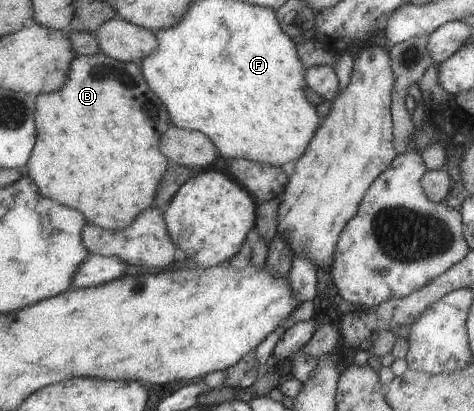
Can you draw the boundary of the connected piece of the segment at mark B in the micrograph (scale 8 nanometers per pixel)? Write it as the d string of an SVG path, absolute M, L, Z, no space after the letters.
M102 52L90 56L78 55L72 60L70 75L67 76L66 84L59 91L40 93L35 95L35 97L35 125L38 129L38 142L36 142L34 150L31 152L31 158L28 159L27 166L28 174L32 177L32 180L35 180L39 191L50 200L56 200L60 204L68 204L70 208L76 208L77 211L84 212L88 223L103 229L120 230L130 226L138 215L143 214L154 203L155 196L158 194L159 184L162 182L168 167L171 166L171 162L159 148L162 136L166 134L166 130L170 127L171 115L167 111L167 105L160 100L159 96L156 96L156 93L147 83L141 66L134 61L125 63L124 61L113 59Z

